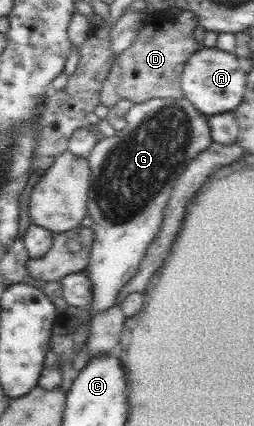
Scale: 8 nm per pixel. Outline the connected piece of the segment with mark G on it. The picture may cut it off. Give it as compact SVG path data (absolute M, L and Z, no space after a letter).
M153 98L140 104L135 103L126 118L127 127L115 132L115 136L111 138L104 137L98 140L94 150L91 150L86 159L91 168L87 212L93 219L90 229L94 236L91 256L86 268L89 272L89 280L93 284L93 301L91 301L93 307L88 311L91 318L97 312L109 310L117 301L119 290L135 276L149 243L153 243L155 235L159 235L165 205L171 197L171 191L175 188L177 179L213 142L208 116L194 108L193 104L185 98L180 100Z

